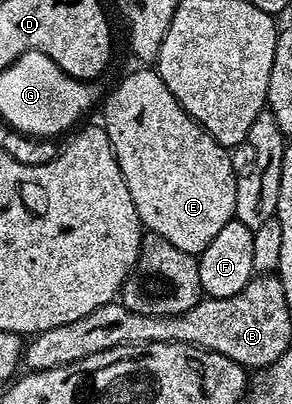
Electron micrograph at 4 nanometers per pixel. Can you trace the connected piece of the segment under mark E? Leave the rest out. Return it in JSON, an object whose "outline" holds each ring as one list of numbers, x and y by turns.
{"outline":[[139,66,117,84,102,101,101,126,109,134,140,224,146,231,165,238,165,242,173,242,177,250,203,252,235,214,237,171,231,165,232,153,222,148,169,94,169,86,165,86,158,71]]}

